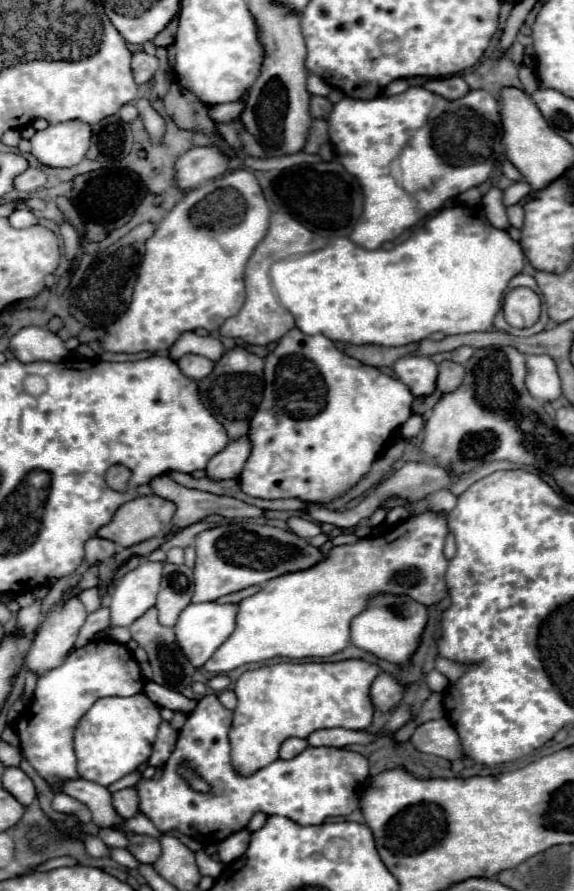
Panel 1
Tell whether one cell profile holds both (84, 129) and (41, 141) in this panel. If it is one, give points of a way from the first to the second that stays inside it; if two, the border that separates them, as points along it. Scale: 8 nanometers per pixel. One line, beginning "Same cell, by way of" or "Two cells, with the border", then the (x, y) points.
Same cell, by way of (60, 138)

